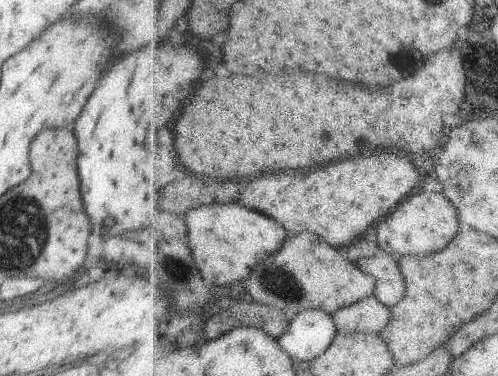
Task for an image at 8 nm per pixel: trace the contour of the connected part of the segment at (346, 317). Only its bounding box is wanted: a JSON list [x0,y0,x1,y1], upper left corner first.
[335,297,393,334]

